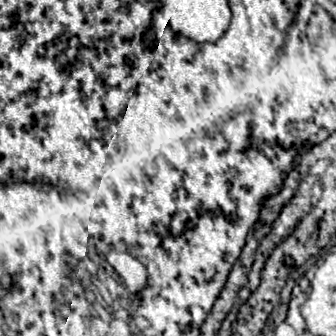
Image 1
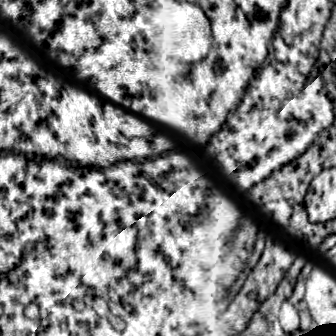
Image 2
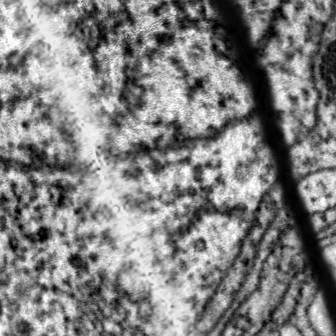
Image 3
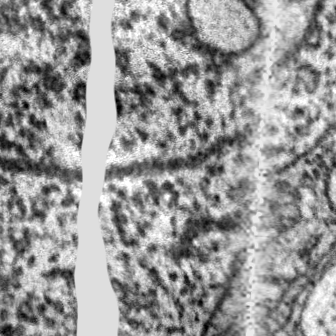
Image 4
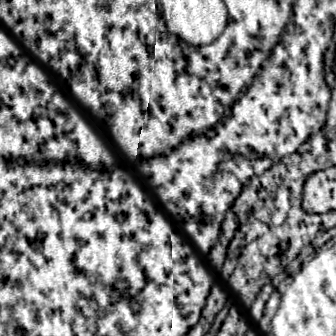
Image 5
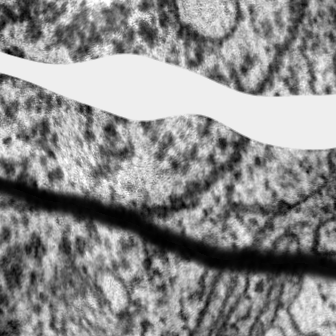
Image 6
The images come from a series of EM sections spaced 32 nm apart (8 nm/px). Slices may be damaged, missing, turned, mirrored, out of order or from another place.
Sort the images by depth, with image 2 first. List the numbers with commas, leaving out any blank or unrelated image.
2, 4, 5, 3, 6, 1

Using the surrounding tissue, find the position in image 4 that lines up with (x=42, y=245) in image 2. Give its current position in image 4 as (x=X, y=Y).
(x=34, y=245)

